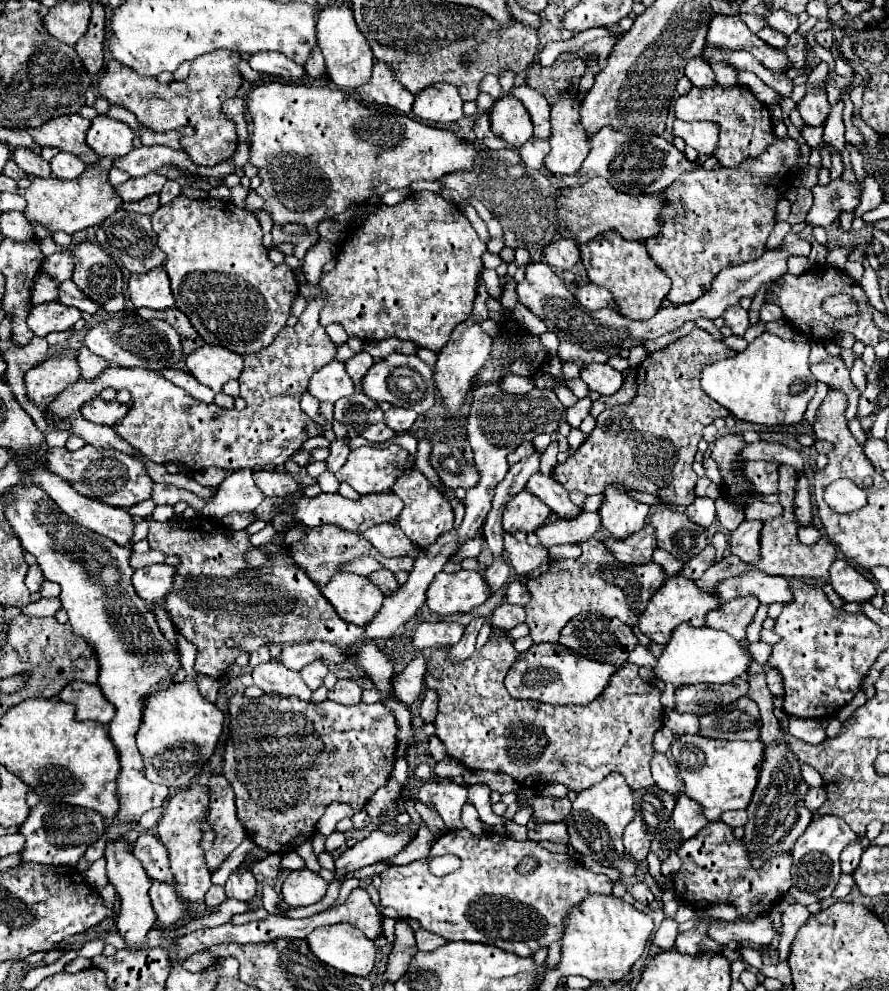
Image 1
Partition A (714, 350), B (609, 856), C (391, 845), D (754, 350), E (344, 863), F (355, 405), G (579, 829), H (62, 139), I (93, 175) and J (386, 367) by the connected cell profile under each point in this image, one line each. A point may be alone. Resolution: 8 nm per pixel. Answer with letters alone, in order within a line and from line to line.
A
B G
C E
D
F
H
I
J

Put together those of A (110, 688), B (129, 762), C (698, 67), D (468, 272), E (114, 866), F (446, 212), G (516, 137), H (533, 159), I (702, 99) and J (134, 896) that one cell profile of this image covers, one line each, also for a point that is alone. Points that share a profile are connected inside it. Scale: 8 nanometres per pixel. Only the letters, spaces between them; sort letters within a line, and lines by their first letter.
A B
C
D F
E J
G
H
I

